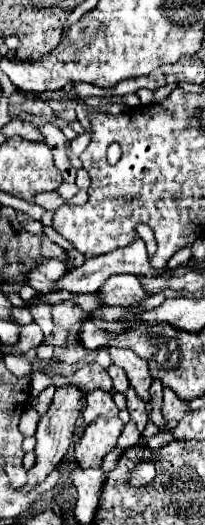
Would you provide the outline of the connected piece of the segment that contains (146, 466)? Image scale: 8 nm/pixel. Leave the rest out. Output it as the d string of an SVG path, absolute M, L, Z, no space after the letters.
M142 461L138 463L138 467L134 471L130 471L130 485L146 485L148 481L152 481L156 475L154 471L154 463L152 461Z

